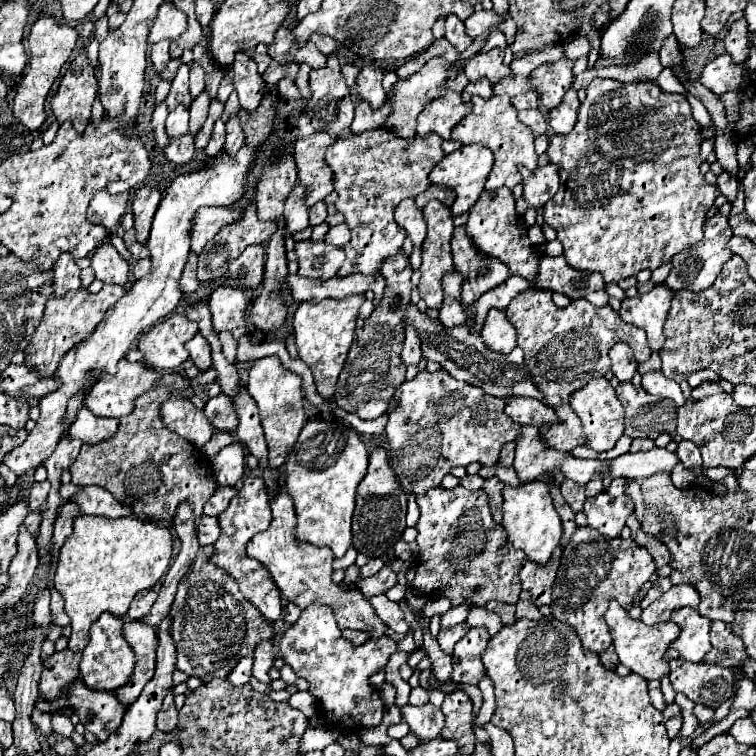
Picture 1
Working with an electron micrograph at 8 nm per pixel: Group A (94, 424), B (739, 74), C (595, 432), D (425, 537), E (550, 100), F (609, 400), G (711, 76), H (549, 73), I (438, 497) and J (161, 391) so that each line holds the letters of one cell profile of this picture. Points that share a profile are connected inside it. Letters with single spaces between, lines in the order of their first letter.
A
B G
C F
D I
E H
J

